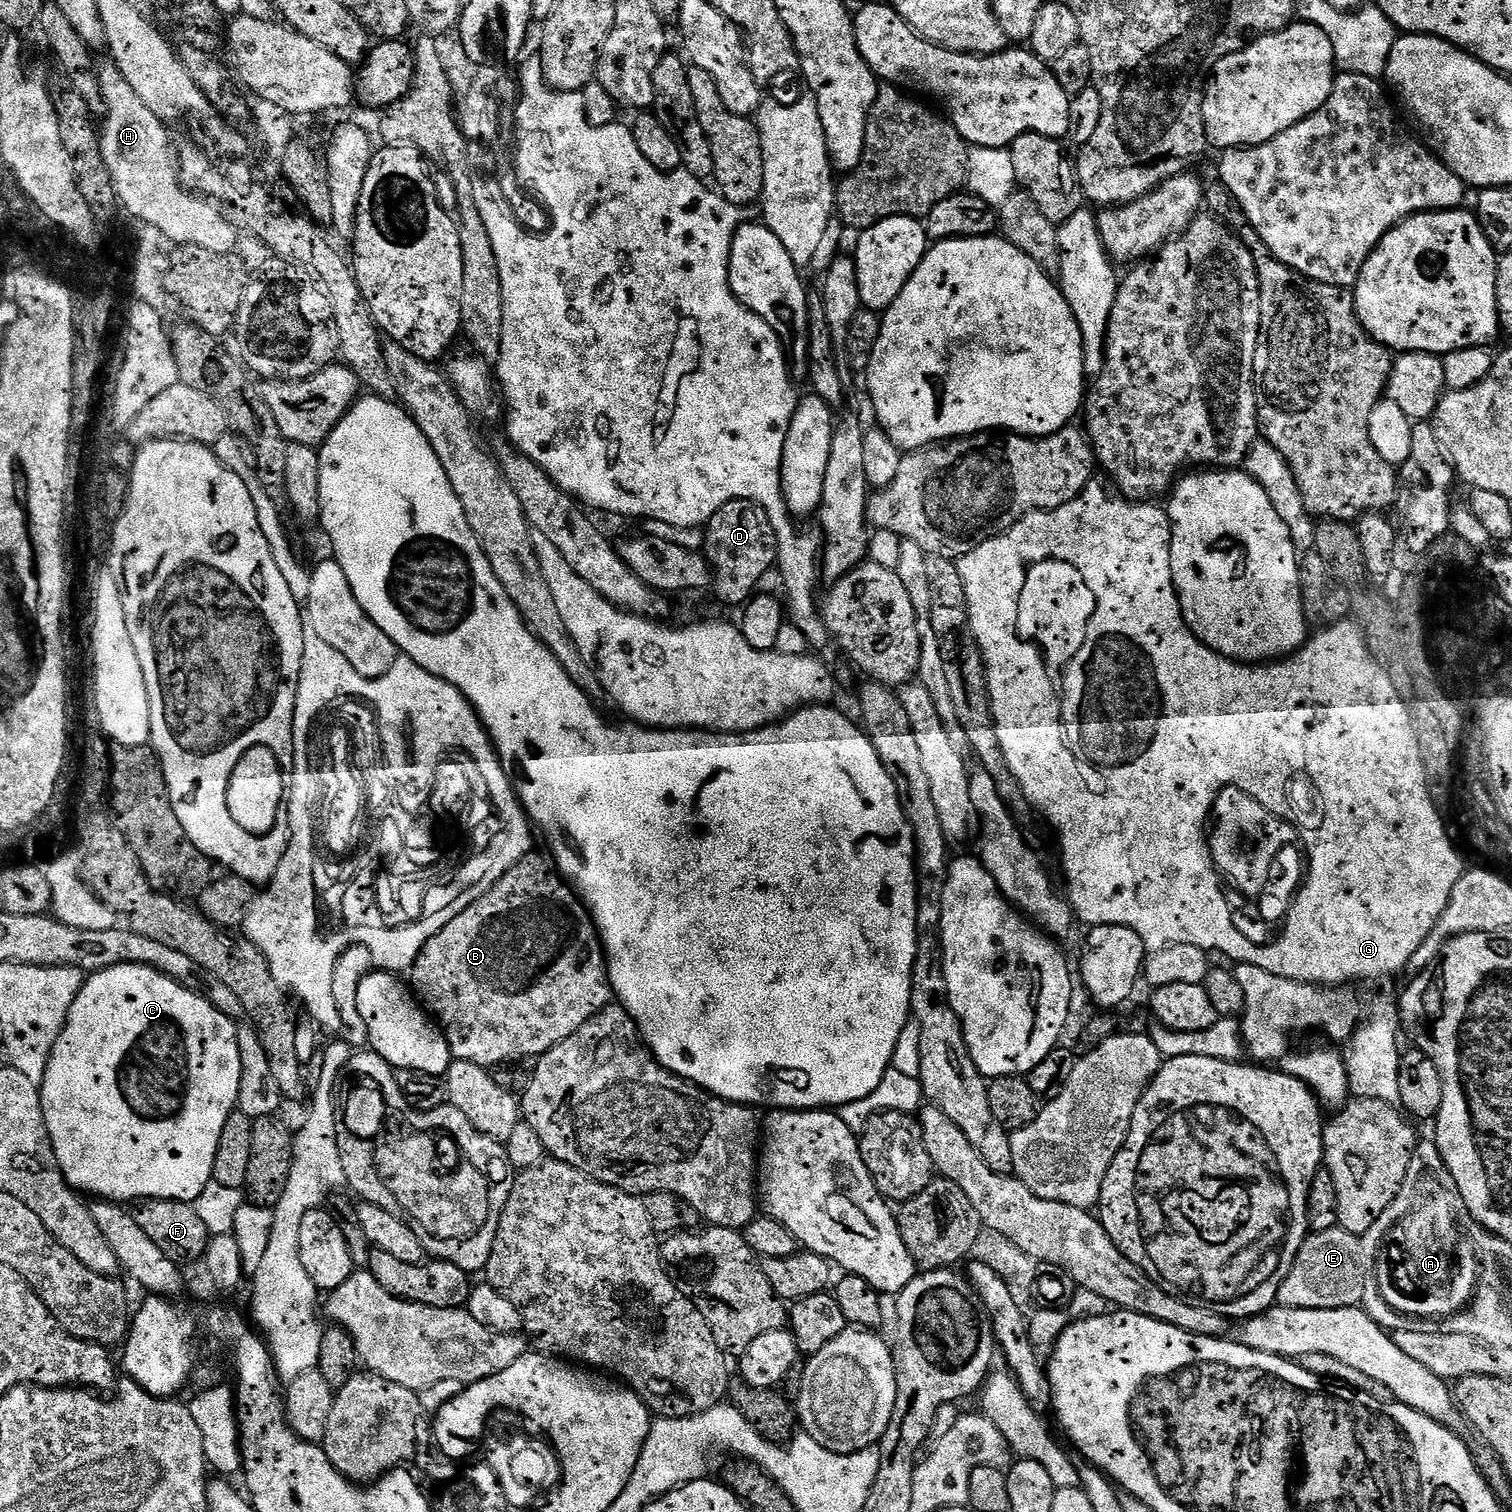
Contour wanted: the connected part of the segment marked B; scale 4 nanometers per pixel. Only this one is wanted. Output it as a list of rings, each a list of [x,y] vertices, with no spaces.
[[[538,855],[528,856],[526,862],[508,872],[501,881],[476,901],[465,903],[462,914],[458,914],[458,918],[449,922],[441,932],[434,934],[434,938],[426,942],[426,946],[412,963],[410,987],[421,1005],[434,1017],[439,1031],[443,1032],[448,1039],[453,1060],[474,1062],[478,1066],[491,1070],[496,1064],[523,1061],[525,1059],[523,1056],[539,1058],[554,1046],[558,1046],[558,1042],[570,1038],[570,1034],[582,1030],[586,1022],[596,1019],[601,1010],[613,1003],[614,993],[612,983],[608,981],[608,962],[604,954],[604,941],[596,928],[591,912],[585,908],[584,901],[577,896],[575,887],[560,875],[555,863],[548,858],[543,860]]]

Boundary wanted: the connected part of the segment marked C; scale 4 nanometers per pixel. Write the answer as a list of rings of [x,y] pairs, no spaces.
[[[123,964],[93,972],[84,981],[80,993],[70,1006],[70,1014],[46,1066],[46,1078],[40,1085],[42,1114],[46,1118],[46,1130],[58,1158],[62,1174],[73,1188],[81,1193],[89,1192],[92,1198],[113,1202],[143,1202],[146,1200],[196,1201],[203,1188],[213,1181],[214,1154],[218,1154],[218,1138],[222,1138],[222,1126],[226,1118],[237,1111],[238,1086],[242,1082],[242,1058],[238,1054],[236,1037],[237,1021],[226,1018],[206,998],[186,990],[166,974],[137,964]]]

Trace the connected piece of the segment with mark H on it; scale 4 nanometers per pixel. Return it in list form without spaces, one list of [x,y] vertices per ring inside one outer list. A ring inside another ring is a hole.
[[[115,63],[100,64],[98,75],[100,78],[100,89],[104,99],[104,115],[98,131],[100,135],[100,146],[102,158],[105,159],[106,167],[113,179],[113,186],[116,190],[116,197],[119,200],[119,207],[126,210],[132,216],[137,216],[137,221],[149,224],[162,230],[176,246],[182,244],[197,244],[206,250],[215,252],[231,252],[237,246],[236,235],[238,229],[235,224],[228,221],[224,215],[221,205],[205,198],[200,194],[193,194],[180,182],[180,174],[176,167],[176,152],[172,140],[168,137],[169,125],[158,119],[154,110],[150,110],[134,94],[130,82],[122,78],[122,74],[116,68]]]

